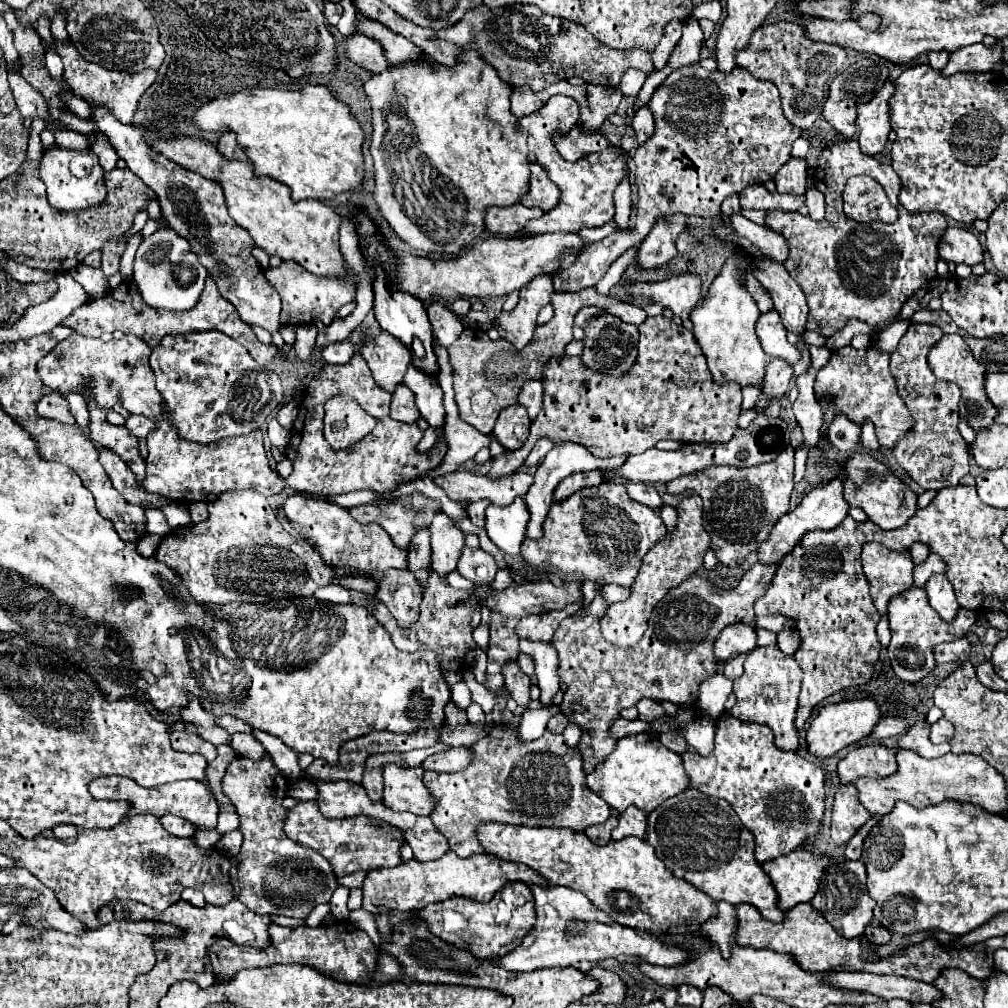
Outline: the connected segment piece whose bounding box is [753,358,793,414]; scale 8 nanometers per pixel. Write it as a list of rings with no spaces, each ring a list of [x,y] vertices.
[[[773,358],[765,368],[765,376],[761,382],[761,398],[755,402],[753,410],[761,414],[769,408],[773,400],[781,400],[789,390],[791,376],[793,376],[793,368],[785,360]]]

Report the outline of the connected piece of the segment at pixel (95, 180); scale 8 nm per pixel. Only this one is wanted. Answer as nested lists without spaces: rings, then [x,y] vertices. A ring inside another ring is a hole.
[[[49,148],[43,154],[41,160],[41,180],[47,186],[47,198],[49,204],[57,210],[83,210],[89,206],[97,206],[105,200],[105,180],[103,180],[103,168],[99,164],[99,158],[87,150],[87,152],[75,152],[75,150],[63,150],[63,148]]]

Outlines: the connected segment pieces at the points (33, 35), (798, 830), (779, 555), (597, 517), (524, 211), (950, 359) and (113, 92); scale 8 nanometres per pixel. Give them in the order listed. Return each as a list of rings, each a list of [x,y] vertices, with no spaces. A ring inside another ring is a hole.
[[[19,24],[13,30],[13,44],[19,52],[19,56],[23,58],[23,62],[31,60],[31,58],[43,58],[43,46],[41,46],[41,38],[33,28],[23,28],[23,24]]]
[[[729,714],[717,720],[715,748],[709,756],[685,752],[685,772],[691,788],[727,800],[747,830],[755,836],[757,860],[769,862],[795,848],[801,848],[809,836],[823,826],[825,786],[823,770],[795,752],[783,752],[773,744],[773,732],[761,724],[741,722]],[[773,796],[775,808],[769,802]]]
[[[839,474],[831,482],[809,490],[803,496],[801,504],[795,510],[787,512],[783,518],[777,520],[777,524],[773,526],[769,538],[757,550],[759,552],[759,560],[765,562],[765,564],[779,562],[779,560],[783,560],[783,556],[787,552],[793,550],[793,546],[801,540],[801,536],[805,532],[809,532],[809,530],[833,530],[833,528],[837,528],[841,524],[841,520],[847,516],[847,510],[849,510],[849,504],[843,498],[843,482],[845,482],[845,474]]]
[[[609,480],[601,486],[583,488],[567,500],[553,502],[543,522],[543,538],[525,540],[521,556],[531,568],[553,566],[583,580],[603,578],[607,584],[629,588],[637,578],[647,548],[661,540],[663,532],[667,528],[655,510],[631,500],[623,484]]]
[[[513,204],[513,206],[493,206],[487,208],[485,216],[485,228],[491,234],[505,234],[505,236],[515,236],[525,228],[525,224],[533,218],[543,216],[543,210],[539,208],[527,208],[523,204]]]
[[[947,334],[943,336],[931,350],[929,350],[929,366],[933,370],[933,374],[937,378],[949,380],[949,382],[957,382],[961,386],[961,406],[959,406],[959,414],[961,418],[967,420],[967,424],[975,430],[981,432],[981,428],[991,428],[991,424],[995,424],[995,416],[997,416],[997,408],[987,400],[985,394],[985,368],[981,364],[975,362],[971,348],[967,346],[967,342],[959,336],[959,334]]]
[[[53,38],[53,50],[61,56],[63,60],[63,80],[69,86],[69,92],[77,98],[83,98],[87,104],[91,106],[99,106],[99,108],[107,108],[109,112],[113,112],[113,116],[123,122],[123,124],[131,124],[133,114],[137,110],[137,102],[143,96],[143,92],[155,82],[157,72],[155,70],[145,70],[145,72],[137,72],[137,74],[127,74],[127,72],[117,72],[117,70],[107,70],[101,68],[99,64],[87,62],[77,48],[71,44],[71,40],[63,40],[63,44],[59,44],[59,40]]]

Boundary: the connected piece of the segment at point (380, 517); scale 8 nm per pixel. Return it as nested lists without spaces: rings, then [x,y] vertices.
[[[409,494],[409,496],[399,496],[391,504],[363,504],[363,506],[353,506],[349,508],[349,514],[359,522],[359,524],[369,524],[375,522],[383,526],[383,530],[393,538],[393,542],[409,550],[411,536],[419,528],[429,528],[435,512],[441,512],[441,502],[425,498],[421,494]]]

